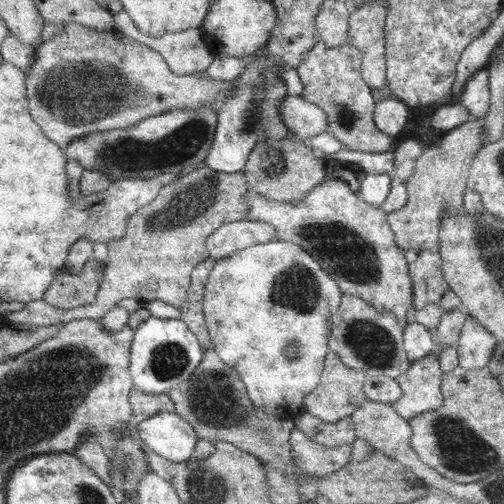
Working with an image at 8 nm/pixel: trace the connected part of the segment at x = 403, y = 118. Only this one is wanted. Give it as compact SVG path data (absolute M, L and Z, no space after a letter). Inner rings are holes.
M383 97L375 104L374 122L377 128L392 138L398 136L410 120L410 107L398 97Z

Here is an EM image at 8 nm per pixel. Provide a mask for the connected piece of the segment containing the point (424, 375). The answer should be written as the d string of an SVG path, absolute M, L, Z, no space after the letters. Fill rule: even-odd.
M436 353L413 361L408 370L395 378L403 390L403 395L400 400L391 404L394 411L406 421L410 421L418 414L440 408L444 403L441 391L443 374Z

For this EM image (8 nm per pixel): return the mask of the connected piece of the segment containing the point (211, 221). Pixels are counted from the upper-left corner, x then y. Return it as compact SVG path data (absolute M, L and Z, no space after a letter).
M208 166L195 169L182 177L170 182L160 190L157 198L147 206L142 206L128 218L126 232L120 238L110 242L107 246L108 259L105 275L102 276L100 288L98 289L95 301L88 305L71 308L68 310L59 309L47 303L43 298L26 303L24 309L9 312L3 318L10 322L10 327L35 327L50 326L52 324L66 324L72 320L98 319L100 320L119 300L133 298L143 303L152 300L161 300L166 304L182 308L187 297L187 290L190 286L191 275L195 267L208 258L206 250L206 238L216 232L220 226L227 222L241 221L248 219L250 206L245 202L249 192L249 184L242 171L236 173L222 173L209 168Z

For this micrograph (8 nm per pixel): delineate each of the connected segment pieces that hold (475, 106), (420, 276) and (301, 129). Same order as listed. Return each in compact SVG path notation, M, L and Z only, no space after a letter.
M478 71L463 88L461 103L470 111L472 119L484 118L490 106L489 71Z
M421 250L409 264L414 293L413 307L420 310L430 303L439 303L451 288L442 271L442 257L438 251Z
M288 95L278 106L282 123L291 129L300 140L308 141L329 131L326 113L316 104L307 101L302 96Z

